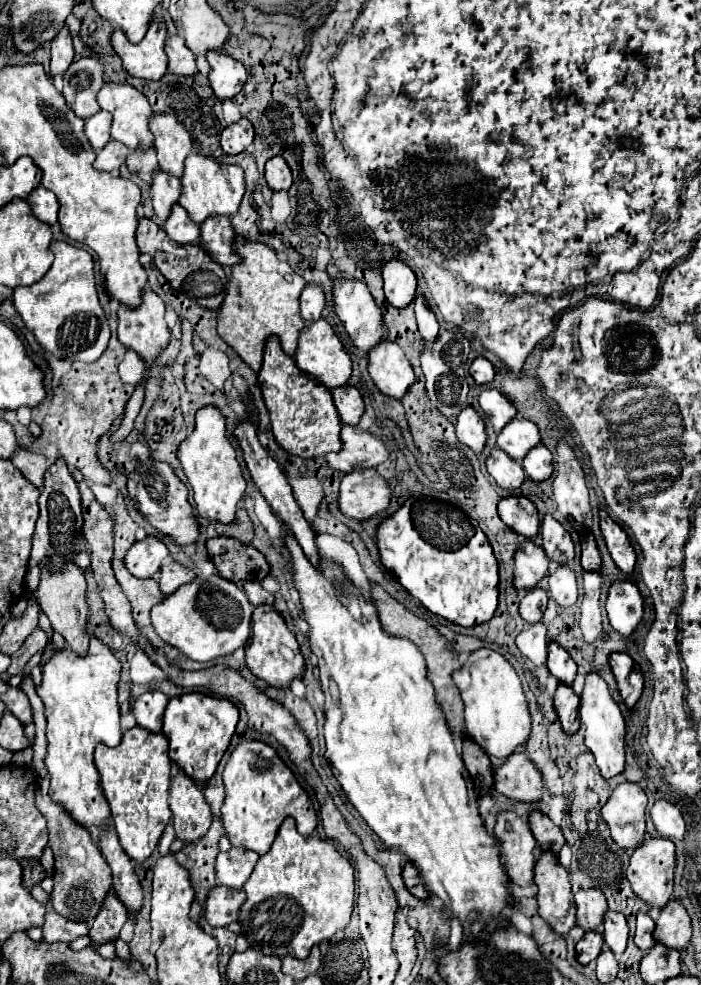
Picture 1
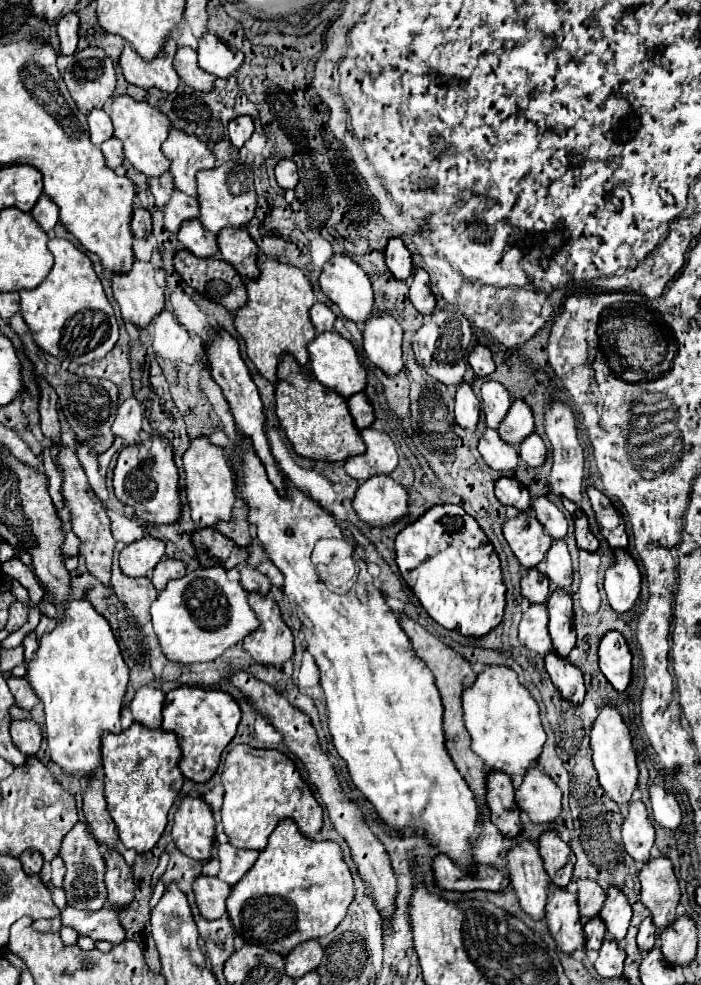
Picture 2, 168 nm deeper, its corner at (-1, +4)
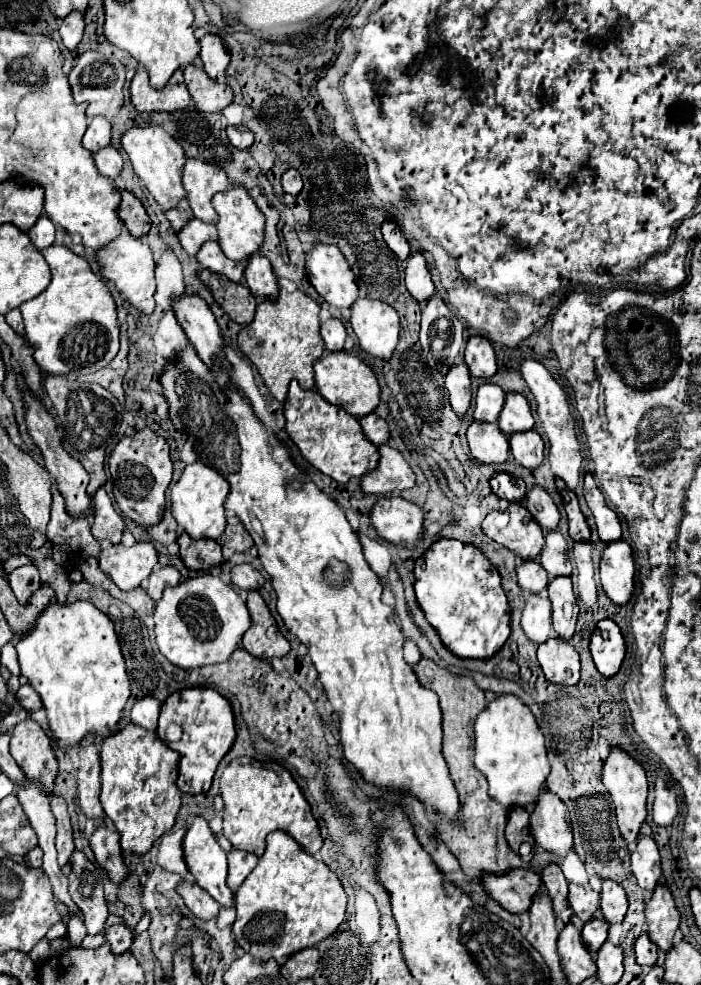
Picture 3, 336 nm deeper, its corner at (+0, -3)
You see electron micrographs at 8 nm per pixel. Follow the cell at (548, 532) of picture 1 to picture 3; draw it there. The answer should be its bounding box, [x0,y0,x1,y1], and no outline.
[525,485,559,531]

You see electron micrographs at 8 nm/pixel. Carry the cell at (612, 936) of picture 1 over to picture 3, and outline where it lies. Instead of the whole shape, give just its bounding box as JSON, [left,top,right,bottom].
[601,879,627,923]

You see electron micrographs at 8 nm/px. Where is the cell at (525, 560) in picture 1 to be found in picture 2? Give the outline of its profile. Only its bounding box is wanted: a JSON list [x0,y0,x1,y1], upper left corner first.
[504,512,552,570]

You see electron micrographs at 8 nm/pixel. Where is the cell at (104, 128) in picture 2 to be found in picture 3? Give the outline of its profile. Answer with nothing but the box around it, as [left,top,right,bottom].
[83,117,111,153]

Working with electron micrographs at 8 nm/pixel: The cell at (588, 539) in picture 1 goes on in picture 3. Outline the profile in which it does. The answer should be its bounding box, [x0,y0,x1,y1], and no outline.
[563,489,589,539]

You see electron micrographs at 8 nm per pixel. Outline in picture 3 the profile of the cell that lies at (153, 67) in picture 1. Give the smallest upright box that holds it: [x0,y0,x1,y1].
[131,69,191,113]

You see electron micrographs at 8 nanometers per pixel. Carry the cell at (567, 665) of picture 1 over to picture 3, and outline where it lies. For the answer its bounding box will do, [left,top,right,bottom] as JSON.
[547,577,579,639]

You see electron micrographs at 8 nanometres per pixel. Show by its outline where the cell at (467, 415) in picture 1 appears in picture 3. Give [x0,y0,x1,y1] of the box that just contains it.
[445,363,471,413]

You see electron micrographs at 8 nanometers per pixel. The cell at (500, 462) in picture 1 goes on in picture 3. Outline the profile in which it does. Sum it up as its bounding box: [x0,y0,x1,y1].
[467,421,509,463]

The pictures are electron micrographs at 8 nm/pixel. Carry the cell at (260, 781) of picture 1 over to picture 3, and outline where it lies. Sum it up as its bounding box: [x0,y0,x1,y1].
[221,757,321,857]

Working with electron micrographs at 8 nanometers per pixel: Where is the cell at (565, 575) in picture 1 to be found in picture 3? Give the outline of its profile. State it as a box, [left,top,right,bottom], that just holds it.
[539,529,571,577]

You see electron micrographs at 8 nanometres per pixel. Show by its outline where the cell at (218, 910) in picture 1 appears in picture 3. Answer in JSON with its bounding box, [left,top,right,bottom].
[177,881,219,919]

